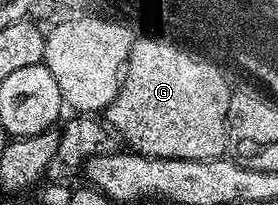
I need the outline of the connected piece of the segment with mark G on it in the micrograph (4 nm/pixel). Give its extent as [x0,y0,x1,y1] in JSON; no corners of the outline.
[104,44,231,160]

